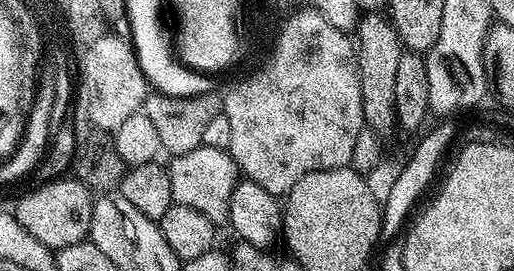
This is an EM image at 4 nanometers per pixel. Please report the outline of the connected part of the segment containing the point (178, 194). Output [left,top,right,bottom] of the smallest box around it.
[167,147,241,226]

